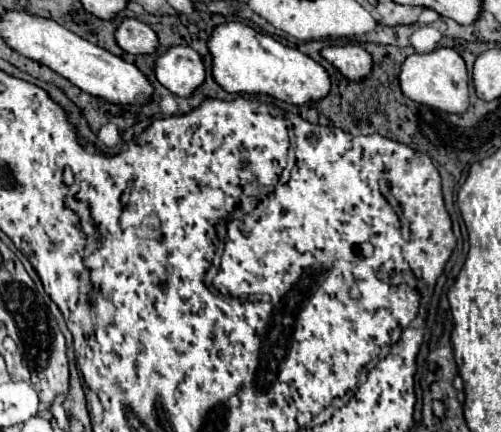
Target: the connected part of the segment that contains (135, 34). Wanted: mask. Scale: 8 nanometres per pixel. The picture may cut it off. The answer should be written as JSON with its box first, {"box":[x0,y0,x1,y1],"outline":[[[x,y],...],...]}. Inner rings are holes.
{"box":[116,19,160,55],"outline":[[[124,19],[116,29],[116,41],[126,53],[134,55],[152,55],[160,45],[154,29],[138,19]]]}

